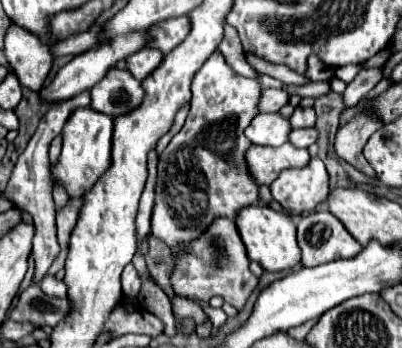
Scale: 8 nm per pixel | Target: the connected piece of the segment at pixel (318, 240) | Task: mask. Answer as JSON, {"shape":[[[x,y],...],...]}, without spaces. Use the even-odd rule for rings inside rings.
{"shape":[[[324,208],[300,218],[298,246],[302,250],[302,266],[320,266],[336,258],[352,258],[362,250],[344,224]]]}

